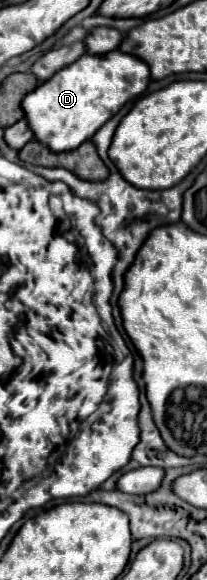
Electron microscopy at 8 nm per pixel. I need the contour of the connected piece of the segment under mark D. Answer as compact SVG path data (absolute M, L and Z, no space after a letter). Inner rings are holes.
M119 50L103 56L83 54L83 58L59 70L53 78L29 92L23 98L21 108L37 142L45 142L45 146L55 152L75 150L89 140L115 112L119 112L127 100L131 100L127 90L131 82L137 82L137 96L149 84L149 70L139 58Z

